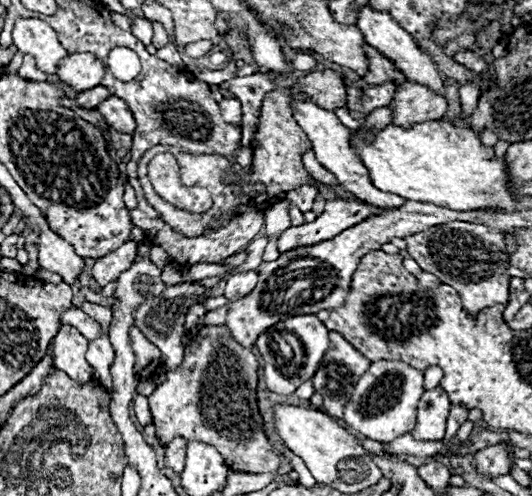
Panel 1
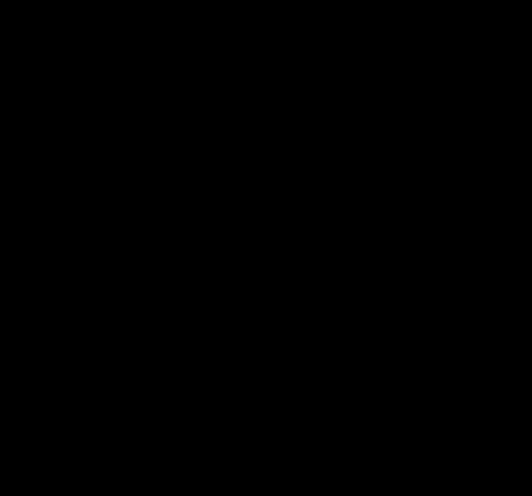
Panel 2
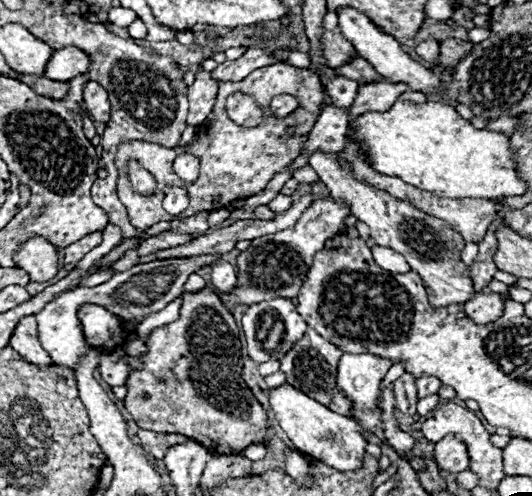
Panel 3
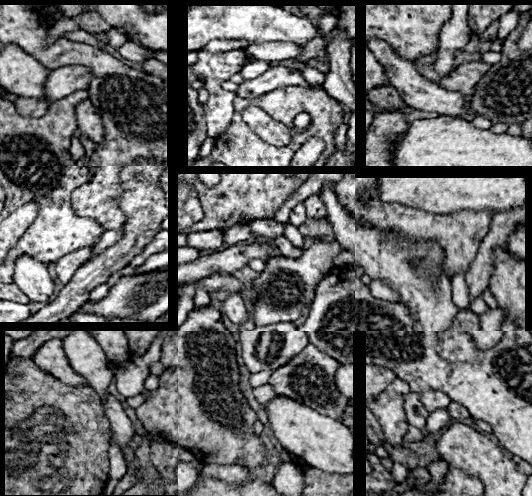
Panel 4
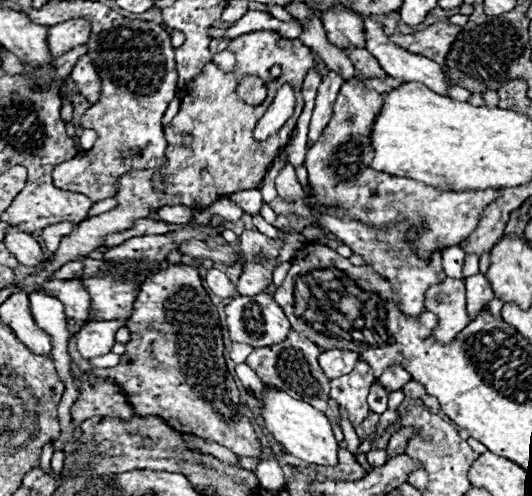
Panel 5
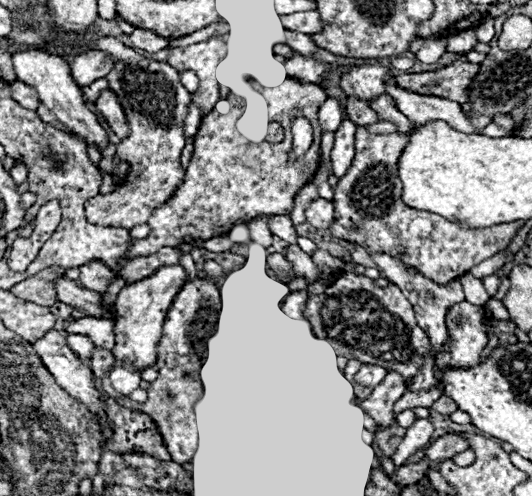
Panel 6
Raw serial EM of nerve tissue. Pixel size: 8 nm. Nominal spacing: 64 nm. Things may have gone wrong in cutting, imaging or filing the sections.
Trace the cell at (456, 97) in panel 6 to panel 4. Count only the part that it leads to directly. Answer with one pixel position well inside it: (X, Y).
(462, 80)

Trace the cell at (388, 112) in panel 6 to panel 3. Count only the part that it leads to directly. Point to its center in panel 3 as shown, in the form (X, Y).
(358, 70)

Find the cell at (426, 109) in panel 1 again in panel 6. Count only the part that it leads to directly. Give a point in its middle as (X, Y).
(370, 211)

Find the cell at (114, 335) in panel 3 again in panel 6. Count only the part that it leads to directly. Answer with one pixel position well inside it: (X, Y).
(101, 331)

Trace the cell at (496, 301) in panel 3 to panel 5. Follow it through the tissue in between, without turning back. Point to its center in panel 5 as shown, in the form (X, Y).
(447, 300)

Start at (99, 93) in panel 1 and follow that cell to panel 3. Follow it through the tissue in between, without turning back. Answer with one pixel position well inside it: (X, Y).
(48, 88)

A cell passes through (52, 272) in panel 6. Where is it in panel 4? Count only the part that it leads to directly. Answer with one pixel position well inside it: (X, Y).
(0, 291)

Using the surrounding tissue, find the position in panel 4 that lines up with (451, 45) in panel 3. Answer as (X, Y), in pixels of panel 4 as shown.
(465, 65)

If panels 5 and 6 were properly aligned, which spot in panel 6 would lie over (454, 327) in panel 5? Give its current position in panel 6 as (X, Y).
(477, 345)

